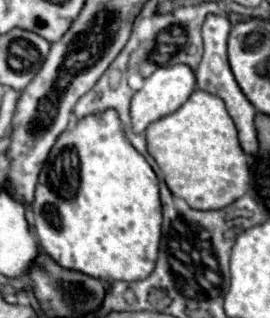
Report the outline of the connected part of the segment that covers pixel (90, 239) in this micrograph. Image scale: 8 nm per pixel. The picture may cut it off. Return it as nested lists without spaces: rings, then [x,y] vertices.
[[[114,109],[86,115],[56,139],[32,203],[40,247],[66,269],[102,281],[146,279],[158,255],[162,205],[158,177],[130,145]]]

